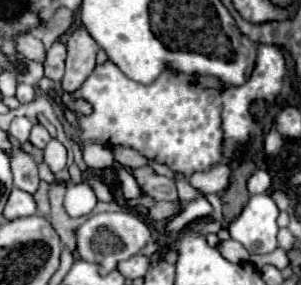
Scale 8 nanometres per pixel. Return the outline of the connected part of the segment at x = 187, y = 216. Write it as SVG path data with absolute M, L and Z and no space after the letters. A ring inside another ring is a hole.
M200 198L200 200L192 200L188 204L182 204L180 212L168 222L166 226L166 232L168 234L176 234L180 230L184 230L186 224L198 220L198 218L206 218L206 216L212 216L212 206L208 200Z

